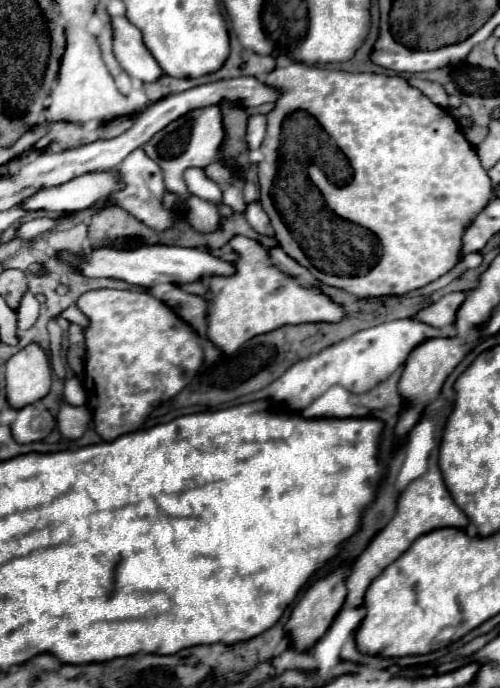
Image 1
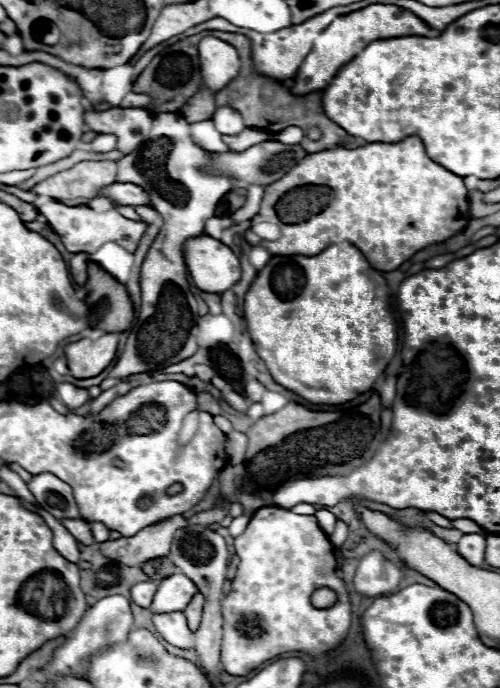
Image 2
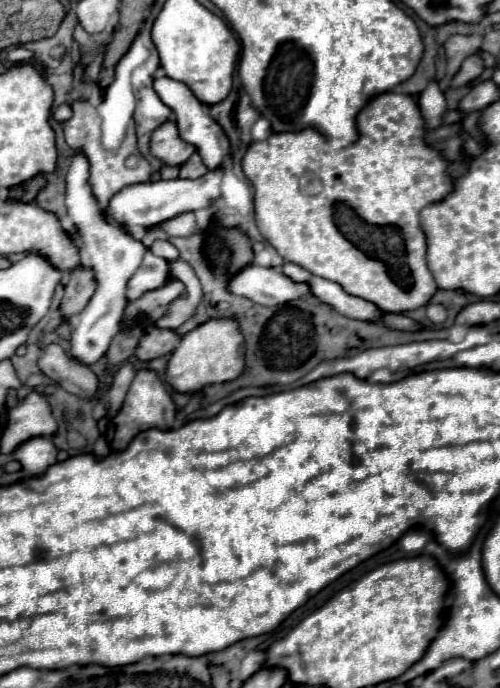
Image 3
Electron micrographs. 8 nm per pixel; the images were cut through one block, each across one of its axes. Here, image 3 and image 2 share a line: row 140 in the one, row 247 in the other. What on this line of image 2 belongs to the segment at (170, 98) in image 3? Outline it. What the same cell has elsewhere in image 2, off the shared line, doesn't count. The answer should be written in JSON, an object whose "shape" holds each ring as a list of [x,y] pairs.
{"shape":[[[196,236],[184,248],[186,266],[194,284],[210,294],[230,290],[242,278],[238,256],[220,240]]]}

